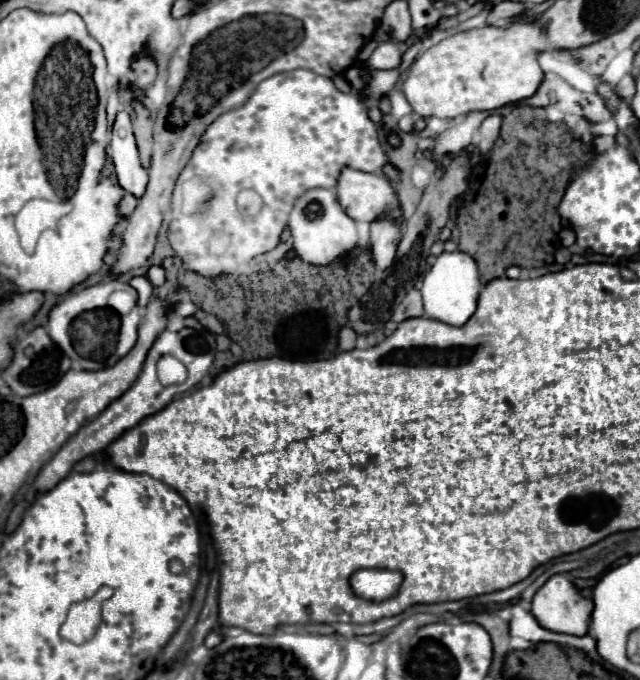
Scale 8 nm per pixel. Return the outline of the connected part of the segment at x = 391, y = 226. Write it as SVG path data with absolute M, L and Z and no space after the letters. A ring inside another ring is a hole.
M378 220L372 224L370 252L376 268L386 270L392 264L400 238L400 224L396 224L394 220Z

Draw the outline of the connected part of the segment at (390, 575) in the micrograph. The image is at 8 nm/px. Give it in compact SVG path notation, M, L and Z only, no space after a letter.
M356 570L350 576L352 592L368 602L394 598L402 584L402 574L392 570Z

